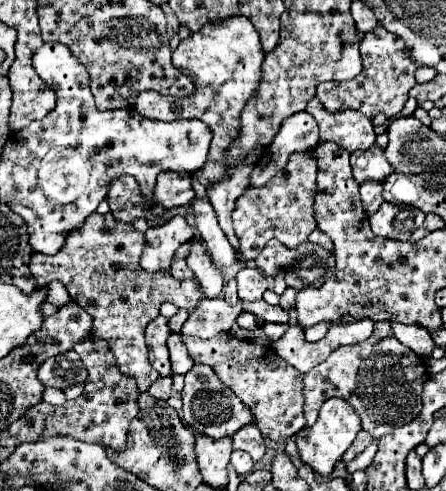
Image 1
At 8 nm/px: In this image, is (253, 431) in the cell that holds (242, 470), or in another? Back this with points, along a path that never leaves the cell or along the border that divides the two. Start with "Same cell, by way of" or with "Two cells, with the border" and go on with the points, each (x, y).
Two cells, with the border (234, 450), (246, 452), (249, 456), (251, 456), (254, 462)

